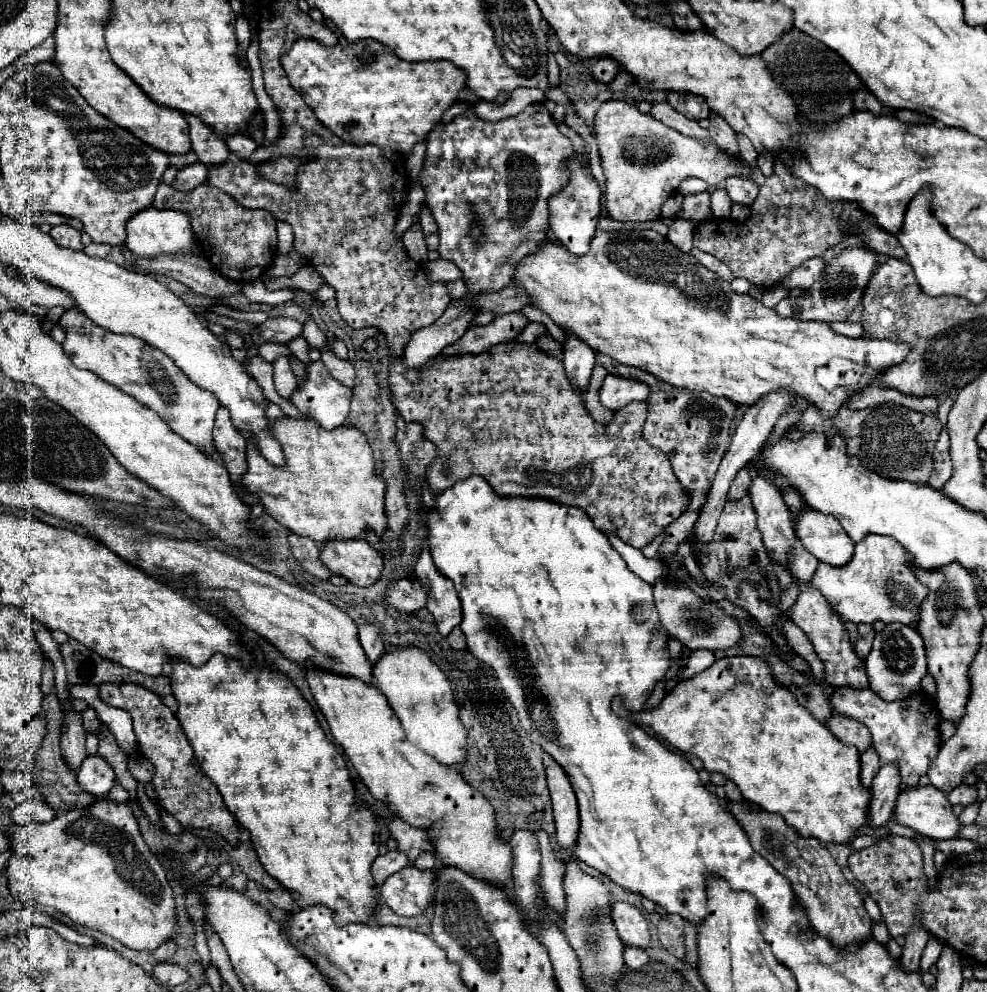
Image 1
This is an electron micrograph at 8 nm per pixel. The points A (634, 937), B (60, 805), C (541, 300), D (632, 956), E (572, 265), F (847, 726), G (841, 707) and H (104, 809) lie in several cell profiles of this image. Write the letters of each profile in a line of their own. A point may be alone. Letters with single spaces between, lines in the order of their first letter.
A
B
C E
D
F
G
H

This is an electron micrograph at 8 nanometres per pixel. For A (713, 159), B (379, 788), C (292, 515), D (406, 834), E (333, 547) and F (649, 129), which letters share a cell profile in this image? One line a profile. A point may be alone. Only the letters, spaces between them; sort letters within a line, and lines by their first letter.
A F
B
C
D
E

